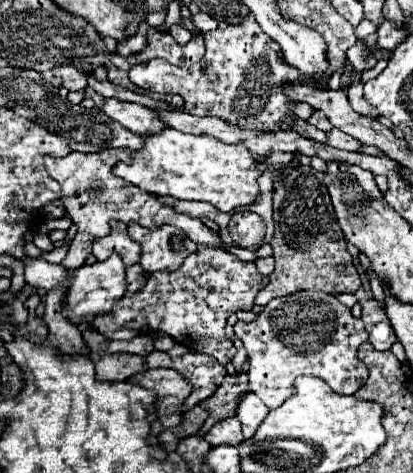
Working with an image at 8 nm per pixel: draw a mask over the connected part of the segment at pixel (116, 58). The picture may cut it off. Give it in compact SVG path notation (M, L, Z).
M107 53L103 63L107 67L107 79L115 85L121 85L121 87L127 87L127 89L133 89L133 91L141 91L137 85L133 85L127 77L127 71L131 65L135 65L135 57L123 57L119 53Z

